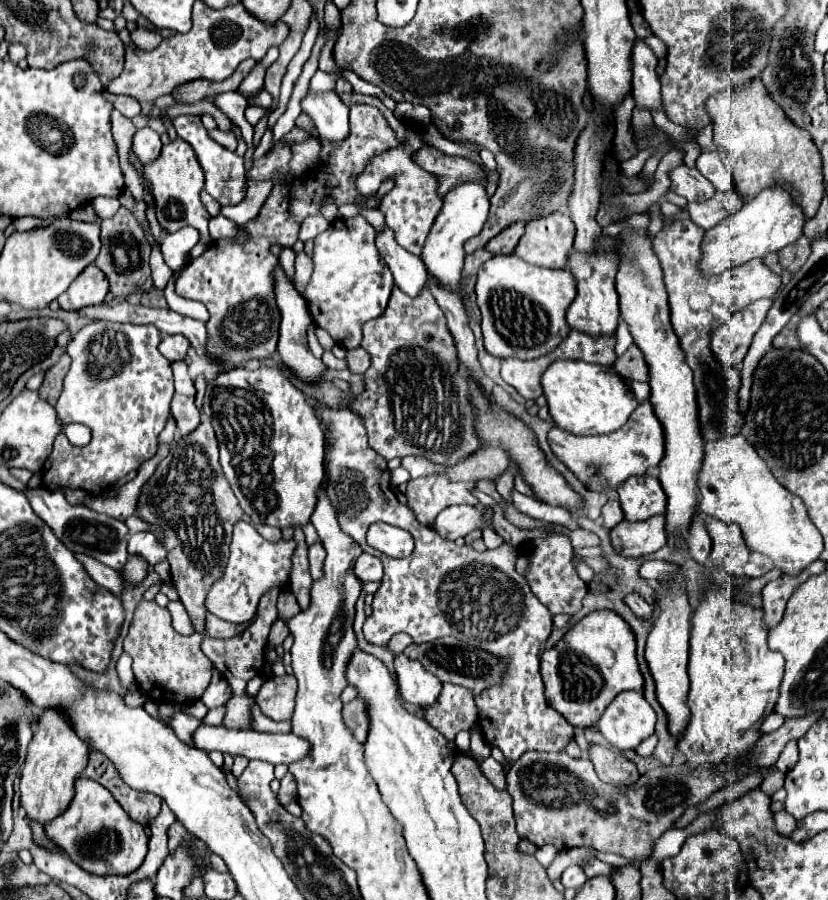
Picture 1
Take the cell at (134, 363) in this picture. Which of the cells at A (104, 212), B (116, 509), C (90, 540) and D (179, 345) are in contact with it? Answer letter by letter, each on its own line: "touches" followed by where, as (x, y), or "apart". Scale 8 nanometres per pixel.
A: apart
B: touches (151, 457)
C: touches (63, 496)
D: touches (161, 352)

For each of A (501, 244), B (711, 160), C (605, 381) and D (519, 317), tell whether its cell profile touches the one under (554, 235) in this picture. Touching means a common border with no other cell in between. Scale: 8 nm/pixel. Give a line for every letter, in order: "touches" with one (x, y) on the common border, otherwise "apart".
A: touches (519, 239)
B: apart
C: apart
D: touches (537, 264)

